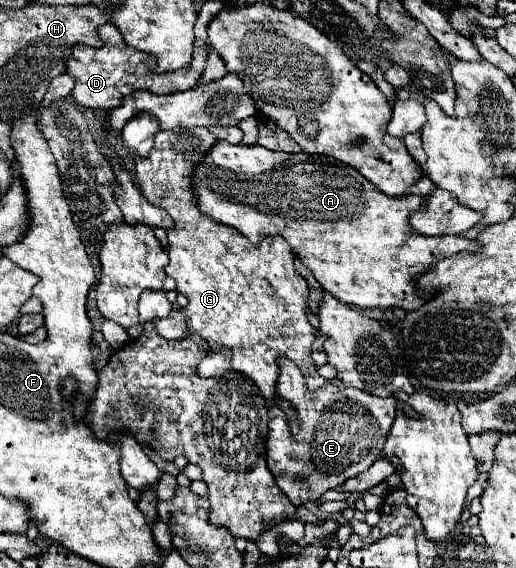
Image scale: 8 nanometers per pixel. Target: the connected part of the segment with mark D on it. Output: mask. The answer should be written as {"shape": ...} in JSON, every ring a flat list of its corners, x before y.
{"shape":[[104,24,98,28,98,36,104,42,102,48,92,48,86,44,76,44,72,46,72,56,66,62,66,72,76,78,76,86,72,90,72,98,78,106,84,108,102,108,102,110,112,110,120,104,120,100,136,90,148,90,152,94,172,94,172,92,184,92,196,86,204,64,206,64,206,50,202,48,202,42,196,40,196,50,194,50,194,60,182,70,176,72,166,72,166,74,156,74,152,72,154,68,154,58,130,48,124,44,120,30,114,24]]}

